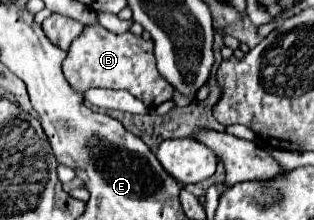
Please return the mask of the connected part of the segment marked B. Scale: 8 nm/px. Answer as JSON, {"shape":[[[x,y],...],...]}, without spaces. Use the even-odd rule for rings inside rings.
{"shape":[[[100,24],[86,26],[82,36],[74,40],[68,56],[62,62],[62,72],[74,92],[84,92],[88,88],[112,88],[128,90],[132,96],[142,100],[148,108],[154,108],[172,98],[172,84],[158,72],[154,58],[154,44],[136,36],[132,32],[114,34]]]}

